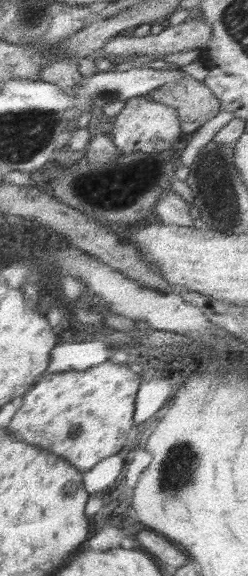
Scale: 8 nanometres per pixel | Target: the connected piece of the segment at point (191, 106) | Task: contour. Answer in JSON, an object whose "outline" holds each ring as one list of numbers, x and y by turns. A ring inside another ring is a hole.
{"outline":[[192,77,179,78,176,82,142,94,142,97,171,106,177,112,185,139,221,109,221,102,212,91,202,81]]}

